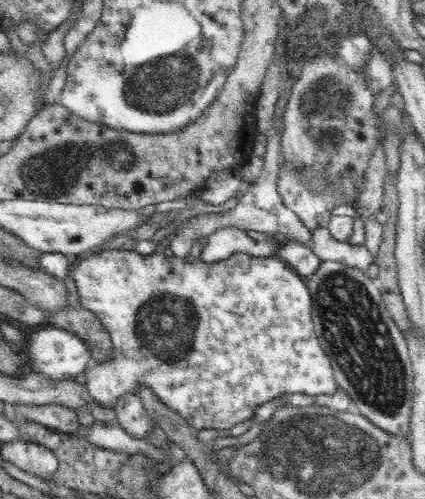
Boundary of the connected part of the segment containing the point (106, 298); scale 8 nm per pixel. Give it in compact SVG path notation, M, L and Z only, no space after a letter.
M105 249L97 250L83 255L73 271L74 280L79 295L79 306L96 315L96 319L109 331L116 347L116 360L106 366L88 368L86 375L87 396L91 398L96 409L113 410L116 400L124 394L124 391L133 390L139 383L152 387L152 390L172 409L178 410L180 415L197 431L203 428L216 428L218 430L230 430L238 422L250 419L260 404L275 399L282 394L298 394L298 392L318 395L332 395L336 392L336 381L331 364L331 358L324 351L313 322L313 299L308 283L292 266L276 257L253 257L249 254L238 252L226 260L208 262L200 258L184 258L176 255L168 256L164 250L156 251L149 255L143 255L135 250Z

